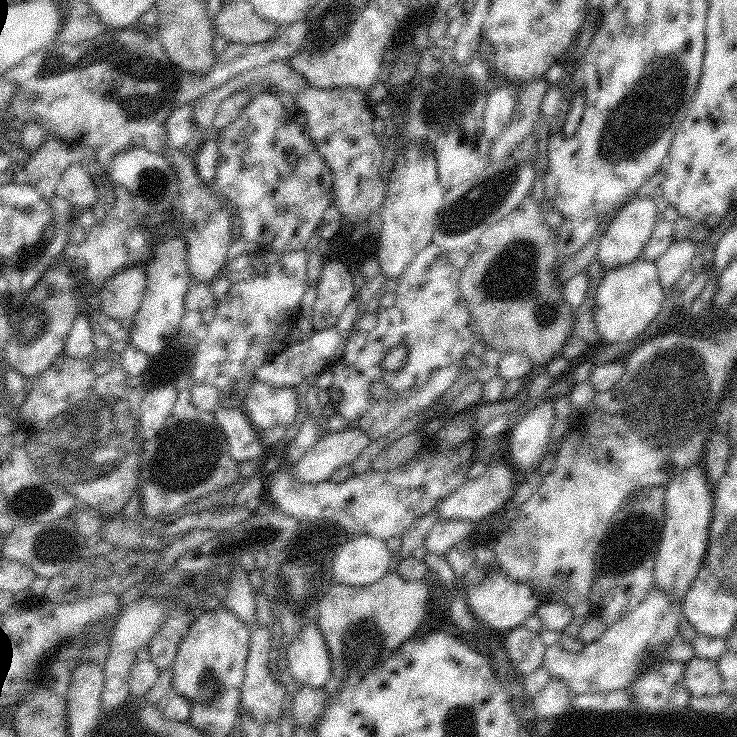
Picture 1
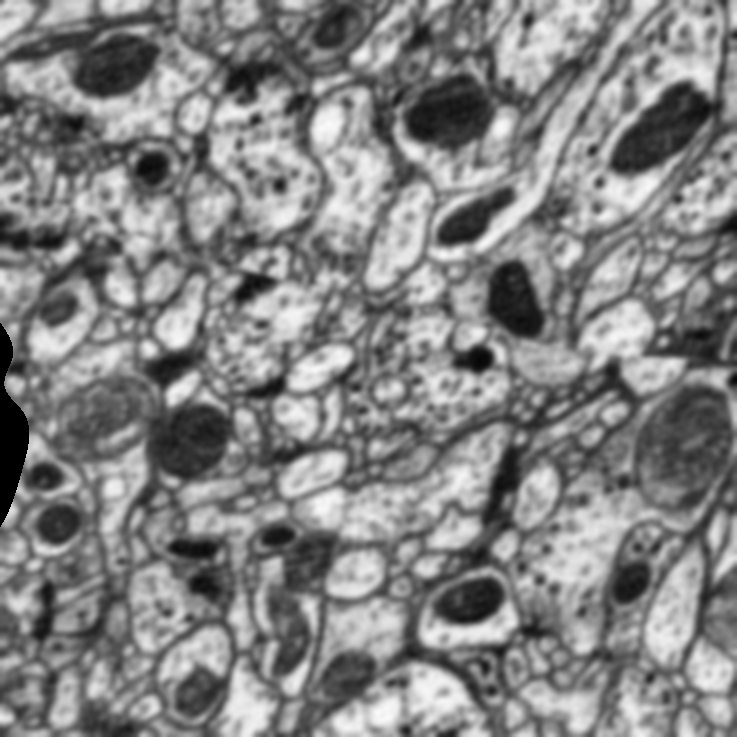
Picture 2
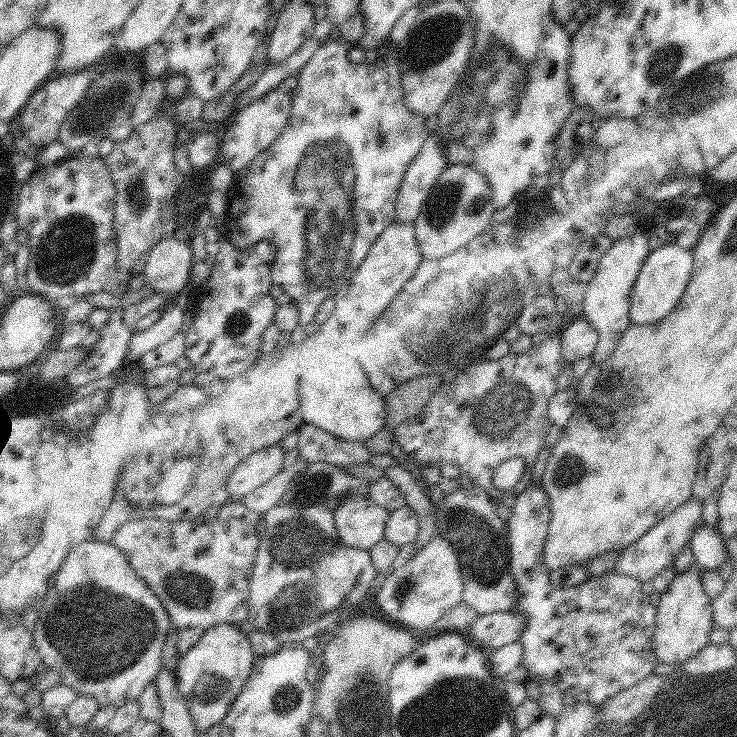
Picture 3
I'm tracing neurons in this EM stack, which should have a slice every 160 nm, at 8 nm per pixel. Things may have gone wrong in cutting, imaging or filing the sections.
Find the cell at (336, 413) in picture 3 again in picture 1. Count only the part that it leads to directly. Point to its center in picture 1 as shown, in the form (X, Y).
(266, 406)

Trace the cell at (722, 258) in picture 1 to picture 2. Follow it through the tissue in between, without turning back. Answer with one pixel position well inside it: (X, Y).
(723, 272)

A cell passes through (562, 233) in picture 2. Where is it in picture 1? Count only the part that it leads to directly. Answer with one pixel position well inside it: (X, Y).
(574, 236)

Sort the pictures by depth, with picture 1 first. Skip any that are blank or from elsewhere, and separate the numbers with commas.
1, 2, 3

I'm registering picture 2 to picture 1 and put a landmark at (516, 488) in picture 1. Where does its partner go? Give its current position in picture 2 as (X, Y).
(521, 514)

